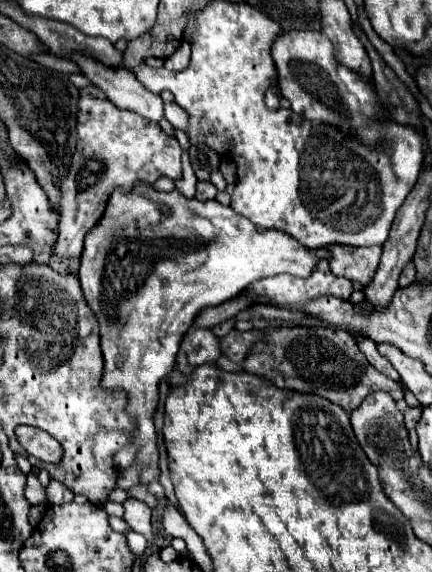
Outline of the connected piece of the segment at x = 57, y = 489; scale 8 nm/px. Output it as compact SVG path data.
M50 479L50 485L46 487L46 497L50 505L62 505L62 503L70 503L74 499L74 493L60 481Z

